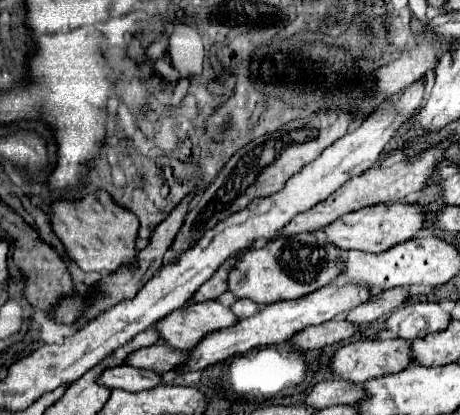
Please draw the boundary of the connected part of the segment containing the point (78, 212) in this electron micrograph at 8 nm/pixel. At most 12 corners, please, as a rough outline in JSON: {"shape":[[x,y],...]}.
{"shape":[[106,190],[48,206],[84,272],[134,262],[138,218]]}

